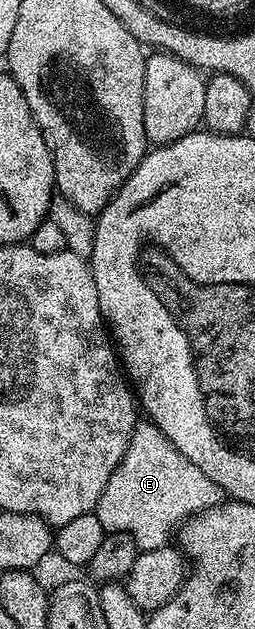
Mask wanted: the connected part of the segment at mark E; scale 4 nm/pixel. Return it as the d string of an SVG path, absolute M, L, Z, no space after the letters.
M141 421L134 427L127 449L99 497L95 514L106 533L127 533L141 551L150 551L166 546L178 524L190 515L211 509L222 499L221 487L199 465L187 461L154 423Z

